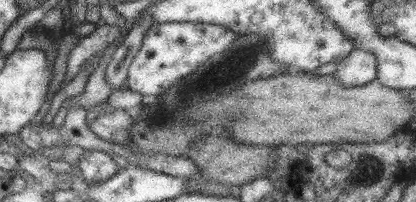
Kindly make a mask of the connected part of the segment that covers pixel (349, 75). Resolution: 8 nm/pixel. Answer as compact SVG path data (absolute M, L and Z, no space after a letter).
M353 48L337 62L334 74L340 86L361 86L376 77L376 56L372 52Z

